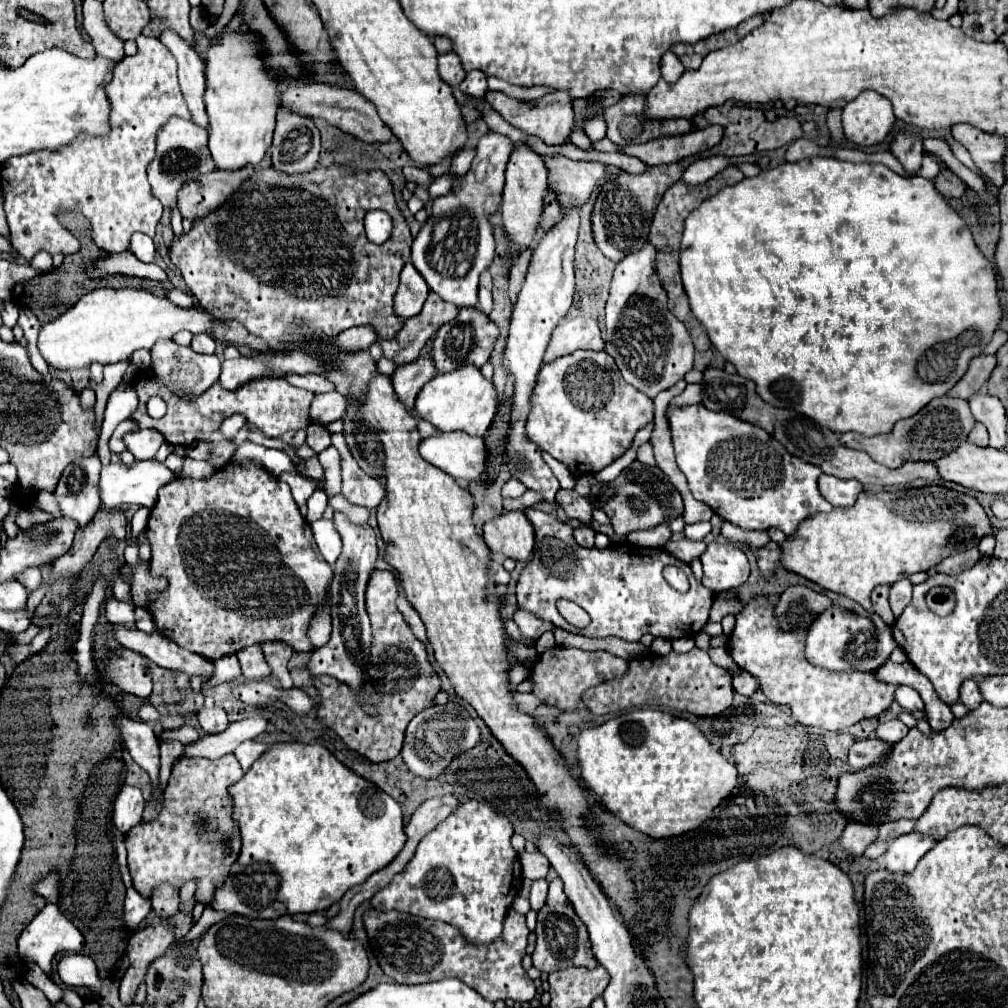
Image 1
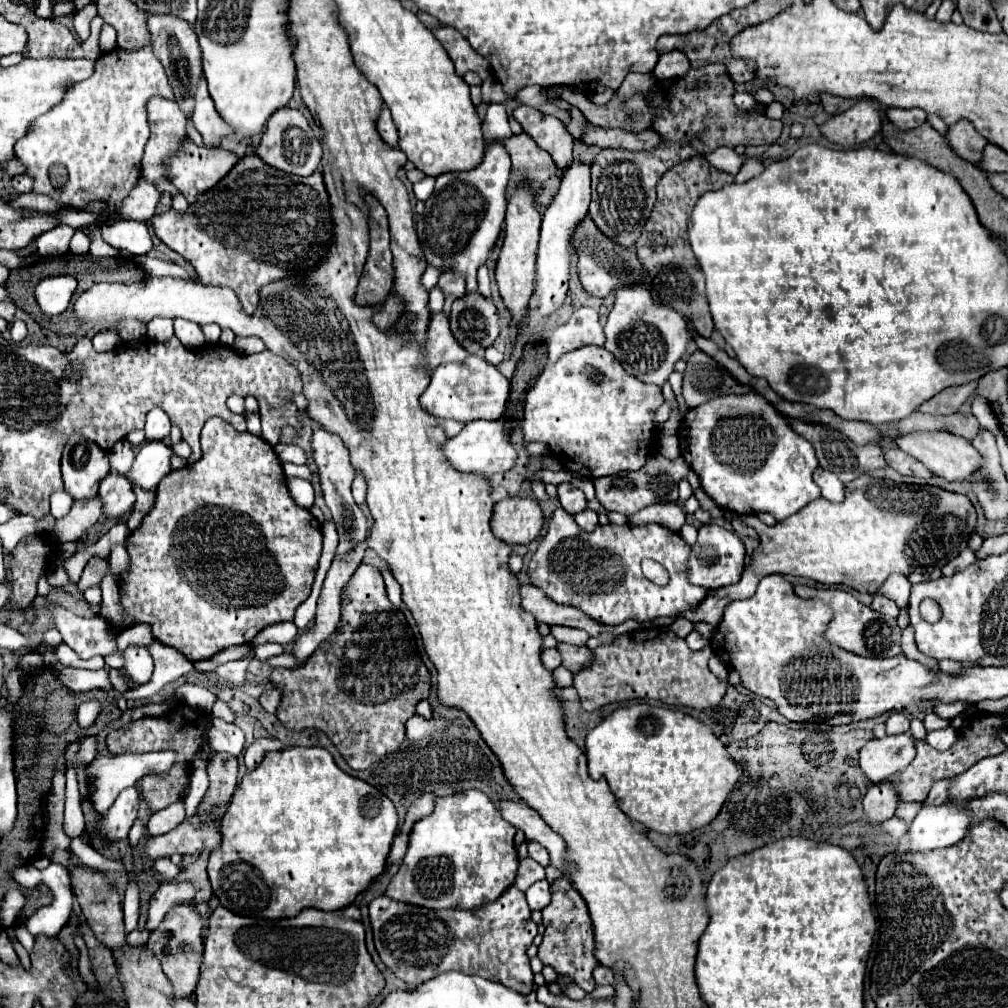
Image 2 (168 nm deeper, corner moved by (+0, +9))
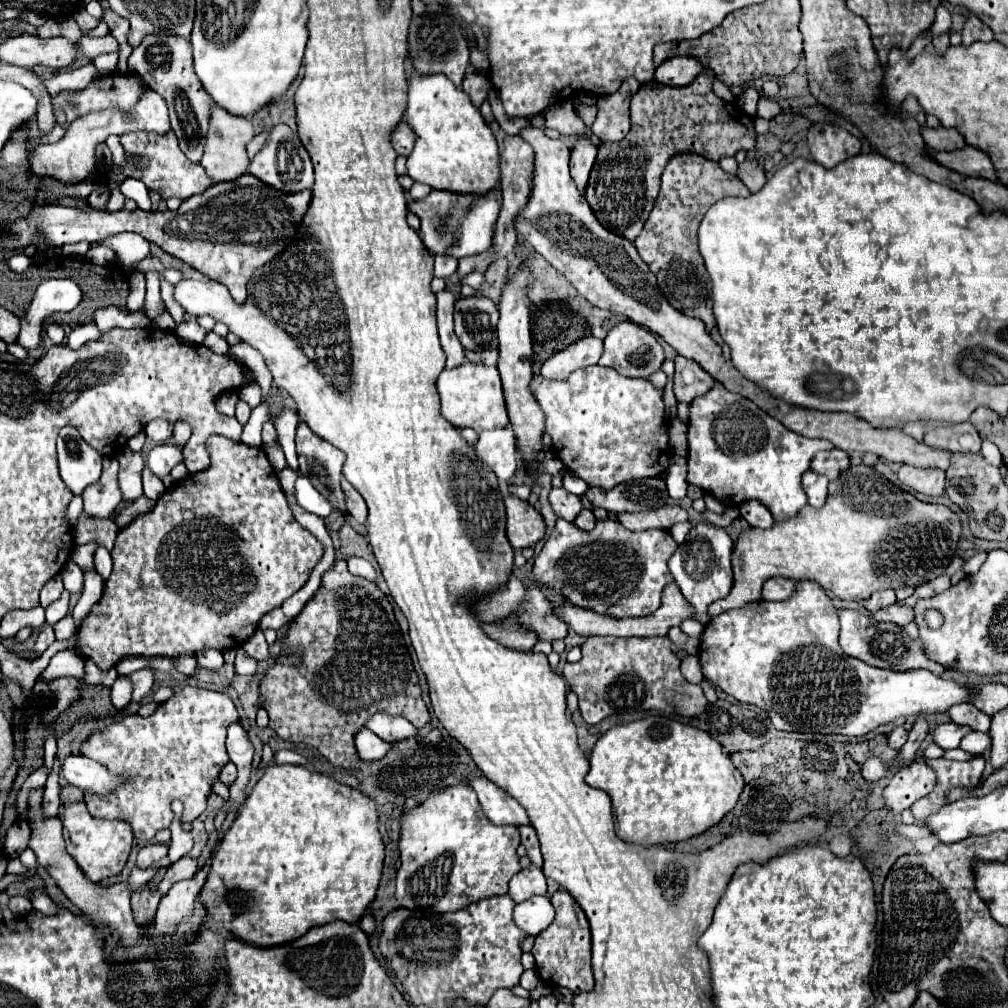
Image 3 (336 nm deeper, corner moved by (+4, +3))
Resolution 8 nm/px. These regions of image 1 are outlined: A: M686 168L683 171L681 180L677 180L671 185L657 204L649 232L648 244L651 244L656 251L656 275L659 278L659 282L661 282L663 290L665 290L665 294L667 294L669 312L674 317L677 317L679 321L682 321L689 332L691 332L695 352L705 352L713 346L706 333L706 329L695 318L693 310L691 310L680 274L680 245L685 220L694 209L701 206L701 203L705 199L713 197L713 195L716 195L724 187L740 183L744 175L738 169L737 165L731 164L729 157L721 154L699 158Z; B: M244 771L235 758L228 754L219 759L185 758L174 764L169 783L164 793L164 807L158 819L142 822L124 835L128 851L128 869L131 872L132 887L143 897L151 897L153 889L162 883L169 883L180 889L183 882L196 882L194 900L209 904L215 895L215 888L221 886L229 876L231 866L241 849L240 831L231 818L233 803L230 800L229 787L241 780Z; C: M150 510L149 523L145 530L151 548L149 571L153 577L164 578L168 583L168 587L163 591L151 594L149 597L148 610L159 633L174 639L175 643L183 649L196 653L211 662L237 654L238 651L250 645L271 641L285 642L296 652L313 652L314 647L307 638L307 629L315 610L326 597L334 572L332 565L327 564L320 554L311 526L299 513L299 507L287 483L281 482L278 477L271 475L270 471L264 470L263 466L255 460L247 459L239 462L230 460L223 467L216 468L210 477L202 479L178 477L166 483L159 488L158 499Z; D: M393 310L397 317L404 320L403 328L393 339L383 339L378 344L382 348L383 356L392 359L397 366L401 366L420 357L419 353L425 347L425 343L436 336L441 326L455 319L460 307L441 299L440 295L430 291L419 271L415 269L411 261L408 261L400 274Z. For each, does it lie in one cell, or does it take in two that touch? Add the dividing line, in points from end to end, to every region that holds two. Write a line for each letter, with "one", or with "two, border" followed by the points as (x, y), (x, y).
A: two, border (730, 163), (705, 182), (690, 184), (681, 180)
B: one
C: one
D: two, border (430, 291), (424, 300), (421, 310), (416, 315), (404, 320)

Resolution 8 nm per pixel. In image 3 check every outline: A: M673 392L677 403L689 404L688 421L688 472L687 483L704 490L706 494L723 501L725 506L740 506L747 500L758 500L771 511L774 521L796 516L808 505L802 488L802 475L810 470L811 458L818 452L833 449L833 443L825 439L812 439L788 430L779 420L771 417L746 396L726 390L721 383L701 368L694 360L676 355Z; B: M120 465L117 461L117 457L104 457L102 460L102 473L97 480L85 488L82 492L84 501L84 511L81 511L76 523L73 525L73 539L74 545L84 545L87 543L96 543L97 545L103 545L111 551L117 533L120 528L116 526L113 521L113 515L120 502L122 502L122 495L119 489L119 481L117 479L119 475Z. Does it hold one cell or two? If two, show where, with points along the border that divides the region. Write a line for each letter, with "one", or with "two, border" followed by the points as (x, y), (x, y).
A: two, border (716, 383), (709, 390), (701, 395), (697, 395), (689, 405)
B: two, border (83, 512), (94, 518), (112, 518)

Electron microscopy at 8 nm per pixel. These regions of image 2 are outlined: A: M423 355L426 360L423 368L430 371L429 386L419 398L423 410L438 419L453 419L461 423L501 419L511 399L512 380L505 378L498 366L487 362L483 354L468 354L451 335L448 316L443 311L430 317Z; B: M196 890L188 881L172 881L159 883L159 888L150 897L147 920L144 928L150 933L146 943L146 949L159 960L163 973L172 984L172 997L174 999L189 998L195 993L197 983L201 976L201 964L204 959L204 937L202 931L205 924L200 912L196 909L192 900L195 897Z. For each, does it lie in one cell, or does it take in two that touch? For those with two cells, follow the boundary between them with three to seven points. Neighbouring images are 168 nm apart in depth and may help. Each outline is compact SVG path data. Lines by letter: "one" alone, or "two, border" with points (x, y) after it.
A: two, border (468, 355), (460, 361), (440, 363), (430, 371)
B: two, border (191, 903), (175, 905), (165, 915), (160, 924), (149, 932)

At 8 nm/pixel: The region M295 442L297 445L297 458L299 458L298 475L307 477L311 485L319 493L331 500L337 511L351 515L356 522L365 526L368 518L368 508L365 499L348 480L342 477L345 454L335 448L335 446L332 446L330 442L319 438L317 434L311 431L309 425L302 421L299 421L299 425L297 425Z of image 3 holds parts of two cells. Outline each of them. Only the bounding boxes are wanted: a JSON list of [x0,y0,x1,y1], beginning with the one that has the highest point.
[[295,421,345,513],[340,478,368,526]]

